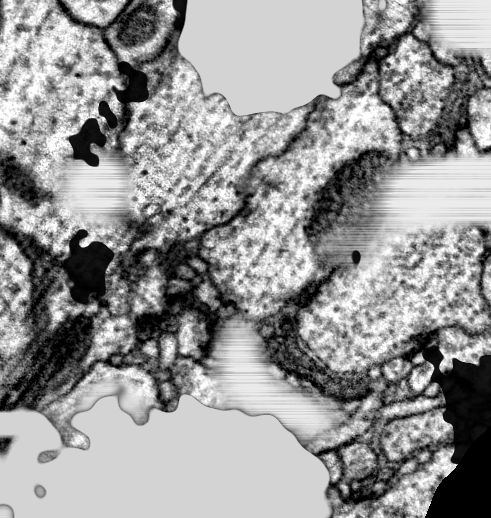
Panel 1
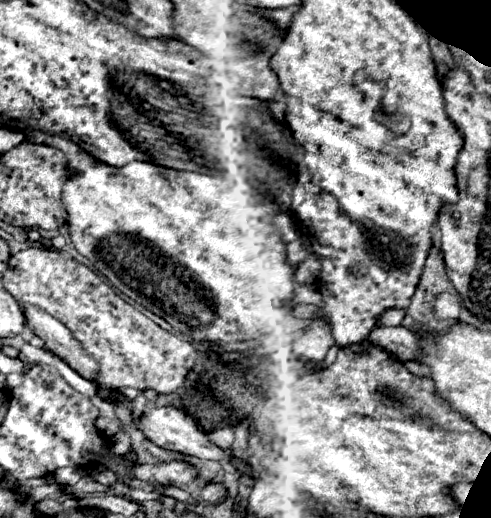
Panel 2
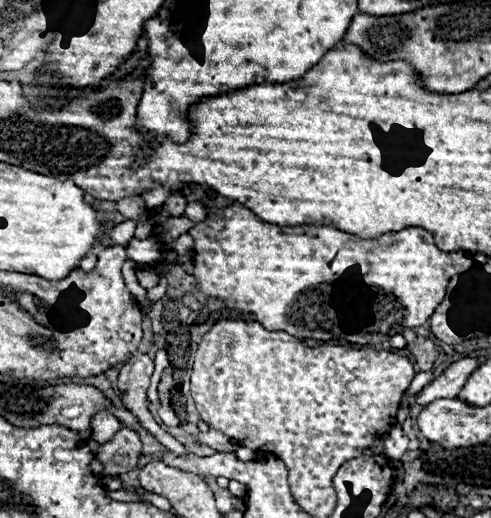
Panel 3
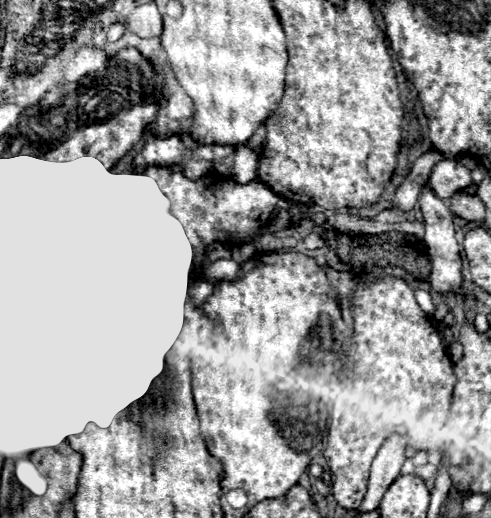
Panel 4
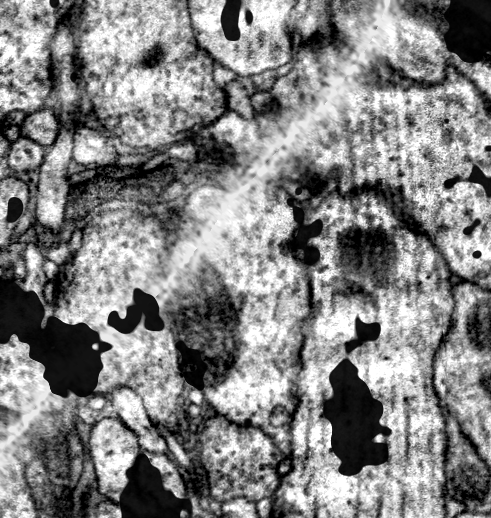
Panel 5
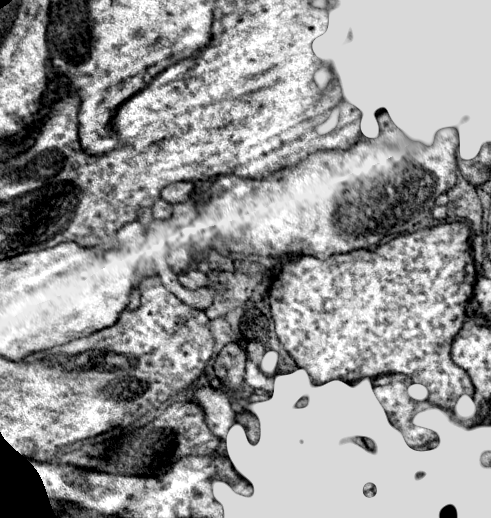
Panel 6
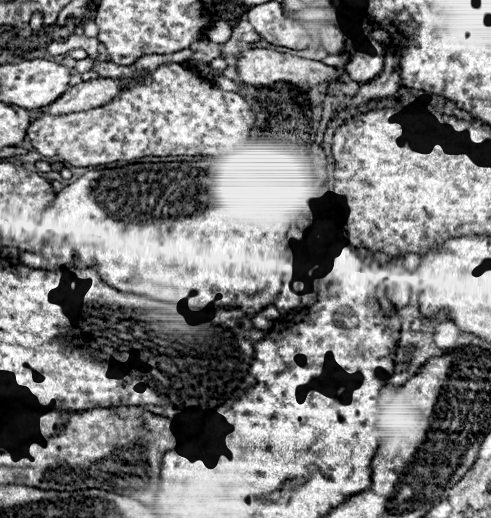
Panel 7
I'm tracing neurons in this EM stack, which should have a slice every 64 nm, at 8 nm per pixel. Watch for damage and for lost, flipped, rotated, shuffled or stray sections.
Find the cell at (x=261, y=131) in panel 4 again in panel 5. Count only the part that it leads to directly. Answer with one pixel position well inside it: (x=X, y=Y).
(x=223, y=77)

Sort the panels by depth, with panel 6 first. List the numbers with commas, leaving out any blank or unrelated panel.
6, 3, 1, 5, 4, 7, 2

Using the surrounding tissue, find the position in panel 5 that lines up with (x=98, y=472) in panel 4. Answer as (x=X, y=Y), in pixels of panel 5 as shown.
(x=413, y=372)

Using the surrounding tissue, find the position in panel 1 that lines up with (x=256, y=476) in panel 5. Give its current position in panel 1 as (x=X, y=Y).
(x=409, y=61)

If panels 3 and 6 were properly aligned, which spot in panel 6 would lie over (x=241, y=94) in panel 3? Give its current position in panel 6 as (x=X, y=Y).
(x=163, y=82)

